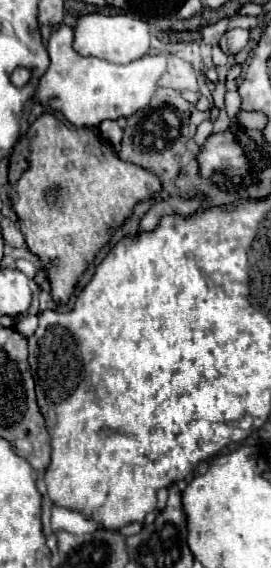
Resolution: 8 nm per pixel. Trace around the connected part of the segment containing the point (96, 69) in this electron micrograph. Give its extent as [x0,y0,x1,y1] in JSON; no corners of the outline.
[35,26,165,128]

